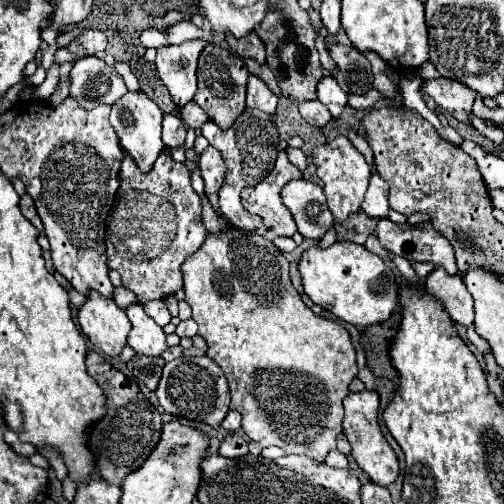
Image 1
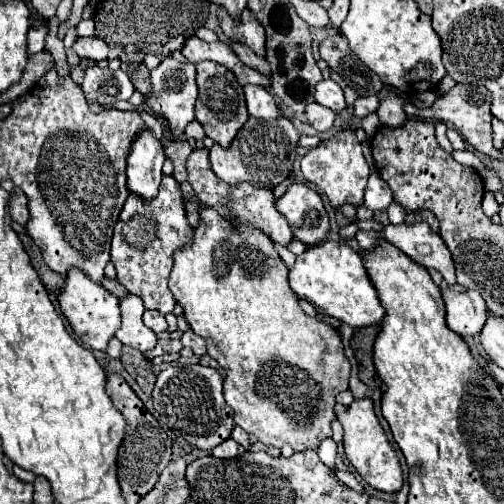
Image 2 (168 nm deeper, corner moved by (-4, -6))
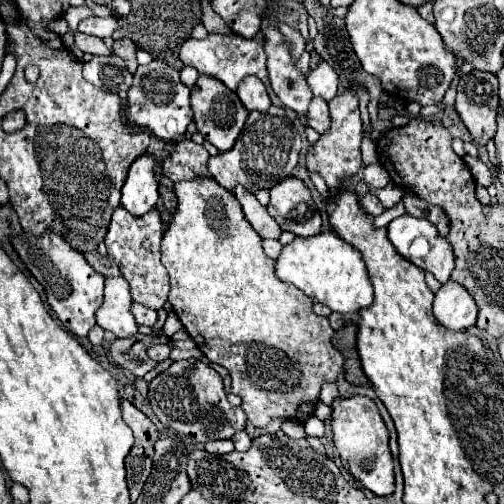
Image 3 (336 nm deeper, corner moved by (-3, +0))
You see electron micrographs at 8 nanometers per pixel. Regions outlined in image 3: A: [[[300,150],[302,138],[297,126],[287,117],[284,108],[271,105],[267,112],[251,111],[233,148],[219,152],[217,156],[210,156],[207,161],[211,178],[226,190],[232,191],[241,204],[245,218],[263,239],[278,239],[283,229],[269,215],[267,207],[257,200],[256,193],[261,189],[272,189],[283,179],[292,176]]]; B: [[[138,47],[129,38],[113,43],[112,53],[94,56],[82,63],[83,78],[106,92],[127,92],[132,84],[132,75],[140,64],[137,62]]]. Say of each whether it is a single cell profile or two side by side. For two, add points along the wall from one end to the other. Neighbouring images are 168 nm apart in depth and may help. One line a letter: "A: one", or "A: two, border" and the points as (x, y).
A: two, border (232, 191), (241, 183), (255, 193)
B: two, border (112, 53), (115, 53), (124, 62), (126, 69), (131, 75)

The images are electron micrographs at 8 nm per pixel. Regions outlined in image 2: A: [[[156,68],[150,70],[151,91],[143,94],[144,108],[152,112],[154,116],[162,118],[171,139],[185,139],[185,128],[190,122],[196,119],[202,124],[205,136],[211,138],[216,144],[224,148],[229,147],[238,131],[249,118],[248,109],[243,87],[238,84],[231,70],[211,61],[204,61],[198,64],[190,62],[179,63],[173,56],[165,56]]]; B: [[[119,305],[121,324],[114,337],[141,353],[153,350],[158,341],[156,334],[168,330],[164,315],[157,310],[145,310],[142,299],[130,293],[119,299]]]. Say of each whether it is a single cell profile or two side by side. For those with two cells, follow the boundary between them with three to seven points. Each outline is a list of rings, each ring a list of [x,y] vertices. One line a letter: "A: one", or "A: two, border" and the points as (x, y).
A: two, border (195, 64), (195, 83), (197, 87), (194, 104), (195, 118)
B: two, border (145, 310), (141, 314), (141, 320), (155, 334)

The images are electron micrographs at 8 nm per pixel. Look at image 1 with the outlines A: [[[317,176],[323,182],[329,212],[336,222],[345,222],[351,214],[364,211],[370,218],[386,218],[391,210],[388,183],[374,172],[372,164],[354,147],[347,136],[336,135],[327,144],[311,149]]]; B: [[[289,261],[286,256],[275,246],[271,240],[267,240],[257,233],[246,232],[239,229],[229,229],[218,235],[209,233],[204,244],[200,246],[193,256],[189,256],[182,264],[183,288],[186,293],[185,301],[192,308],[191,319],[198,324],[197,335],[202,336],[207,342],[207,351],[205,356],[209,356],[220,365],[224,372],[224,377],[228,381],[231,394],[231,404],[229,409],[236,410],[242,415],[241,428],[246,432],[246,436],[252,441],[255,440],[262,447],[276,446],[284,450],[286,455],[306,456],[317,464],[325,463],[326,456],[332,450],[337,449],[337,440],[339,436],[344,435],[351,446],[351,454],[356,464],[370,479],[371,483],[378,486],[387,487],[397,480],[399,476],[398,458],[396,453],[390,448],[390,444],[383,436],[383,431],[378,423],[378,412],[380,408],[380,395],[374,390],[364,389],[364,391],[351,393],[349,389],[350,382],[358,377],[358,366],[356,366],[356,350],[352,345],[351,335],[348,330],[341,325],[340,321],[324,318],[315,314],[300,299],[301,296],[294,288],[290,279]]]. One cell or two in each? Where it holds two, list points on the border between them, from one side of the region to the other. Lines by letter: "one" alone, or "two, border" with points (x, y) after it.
A: two, border (373, 171), (369, 177), (361, 202), (361, 210)
B: two, border (350, 392), (342, 401), (343, 418), (341, 425), (343, 434)

